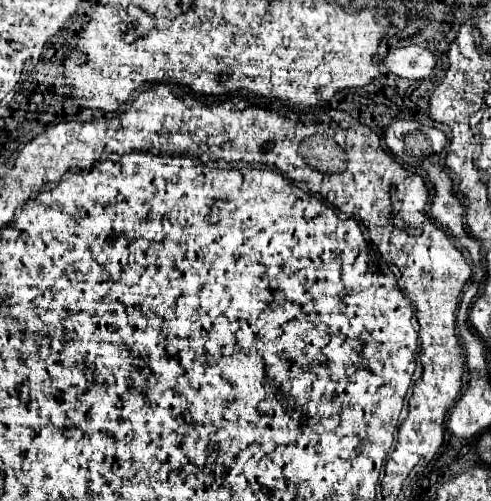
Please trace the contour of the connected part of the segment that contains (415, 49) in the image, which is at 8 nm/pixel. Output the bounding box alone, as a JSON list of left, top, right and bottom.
[383,45,435,81]

